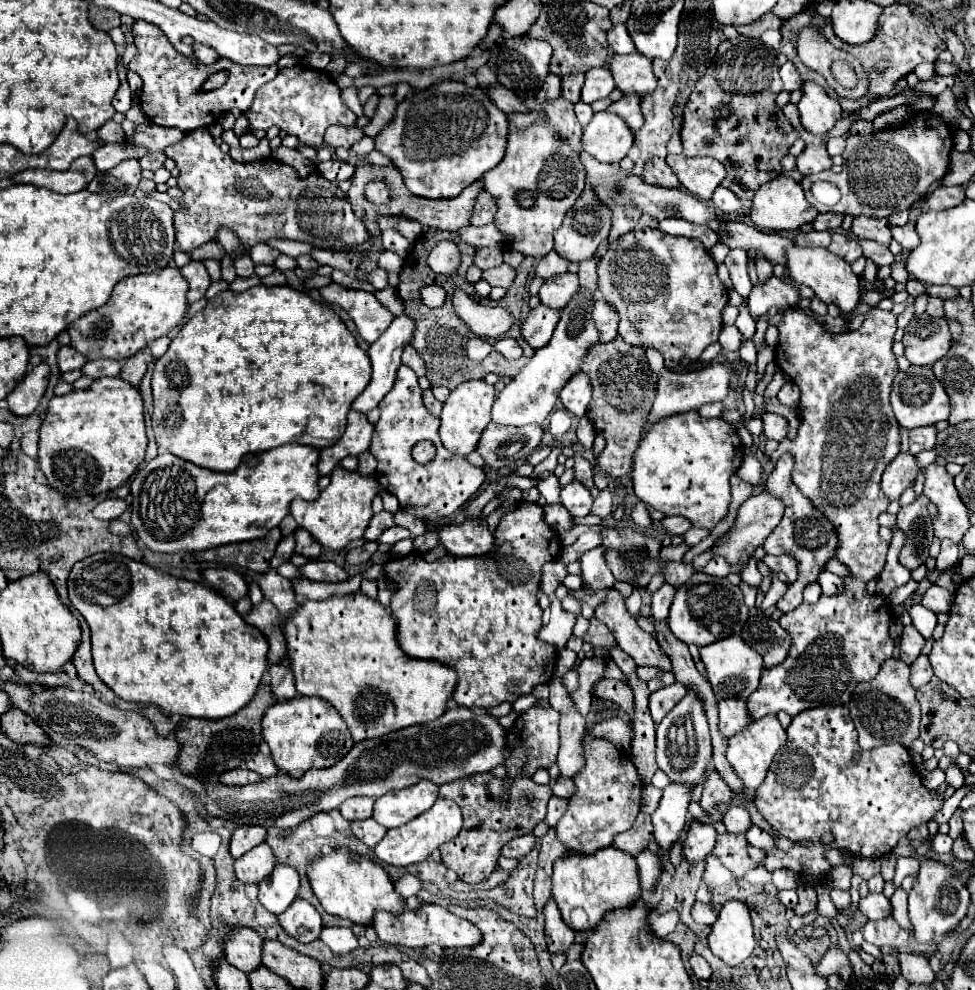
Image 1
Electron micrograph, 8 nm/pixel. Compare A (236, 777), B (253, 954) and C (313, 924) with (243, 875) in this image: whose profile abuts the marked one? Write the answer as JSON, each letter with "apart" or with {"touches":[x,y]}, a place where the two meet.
{"A":"apart","B":"apart","C":"apart"}

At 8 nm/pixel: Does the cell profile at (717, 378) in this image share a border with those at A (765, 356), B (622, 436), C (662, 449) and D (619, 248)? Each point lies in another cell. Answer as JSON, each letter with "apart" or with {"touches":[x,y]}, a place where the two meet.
{"A":"apart","B":{"touches":[655,389]},"C":{"touches":[667,417]},"D":{"touches":[662,357]}}

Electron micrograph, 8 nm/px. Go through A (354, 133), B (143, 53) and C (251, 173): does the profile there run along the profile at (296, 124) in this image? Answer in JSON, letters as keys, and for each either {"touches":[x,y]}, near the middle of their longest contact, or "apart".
{"A":{"touches":[335,124]},"B":{"touches":[258,88]},"C":"apart"}

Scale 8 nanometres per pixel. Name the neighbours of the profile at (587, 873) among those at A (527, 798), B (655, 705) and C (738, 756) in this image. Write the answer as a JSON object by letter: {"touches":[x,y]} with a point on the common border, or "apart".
{"A":"apart","B":"apart","C":"apart"}

